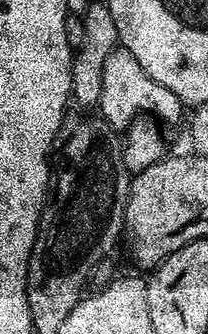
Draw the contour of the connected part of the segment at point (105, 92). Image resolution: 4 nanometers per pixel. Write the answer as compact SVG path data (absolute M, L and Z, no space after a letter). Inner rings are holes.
M116 48L108 60L104 60L104 84L100 87L100 100L97 109L106 123L114 127L115 131L122 132L127 129L139 116L153 115L159 123L178 122L182 118L184 103L168 88L156 84L140 64L136 64L136 56L132 52ZM154 110L154 114L152 114Z

